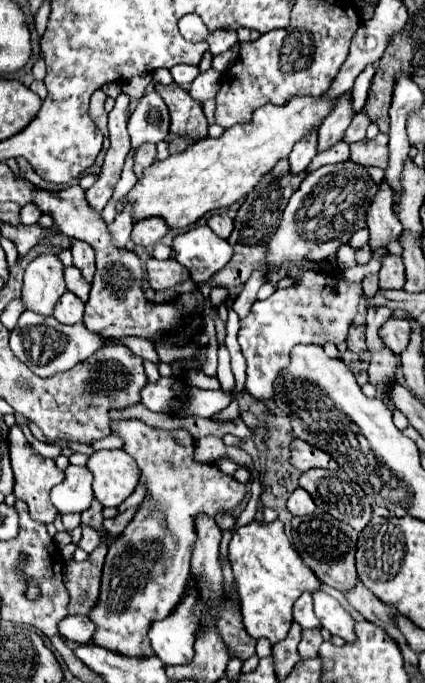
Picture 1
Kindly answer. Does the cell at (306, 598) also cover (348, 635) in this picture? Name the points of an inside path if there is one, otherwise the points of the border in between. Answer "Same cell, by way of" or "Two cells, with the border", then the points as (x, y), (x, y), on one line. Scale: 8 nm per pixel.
Two cells, with the border (313, 593), (314, 614), (316, 615), (316, 618), (320, 621), (321, 628)

